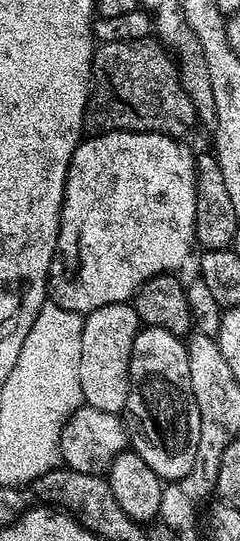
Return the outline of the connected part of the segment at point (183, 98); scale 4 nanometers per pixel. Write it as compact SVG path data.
M110 39L105 46L98 48L93 55L93 76L95 96L87 110L87 125L94 134L118 133L161 133L174 139L184 138L184 133L192 131L198 124L197 109L184 90L181 71L174 54L157 39L139 42Z

